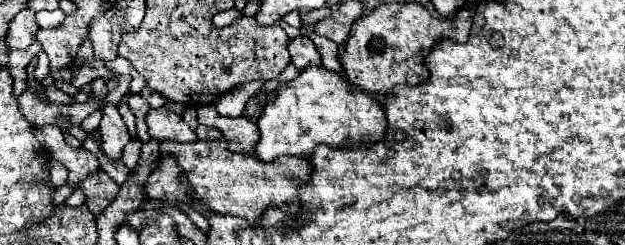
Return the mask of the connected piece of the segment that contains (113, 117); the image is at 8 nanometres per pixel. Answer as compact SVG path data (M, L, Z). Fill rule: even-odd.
M108 104L102 108L102 122L98 126L100 132L100 154L106 156L112 162L118 162L122 158L124 146L130 142L128 128L114 104Z

